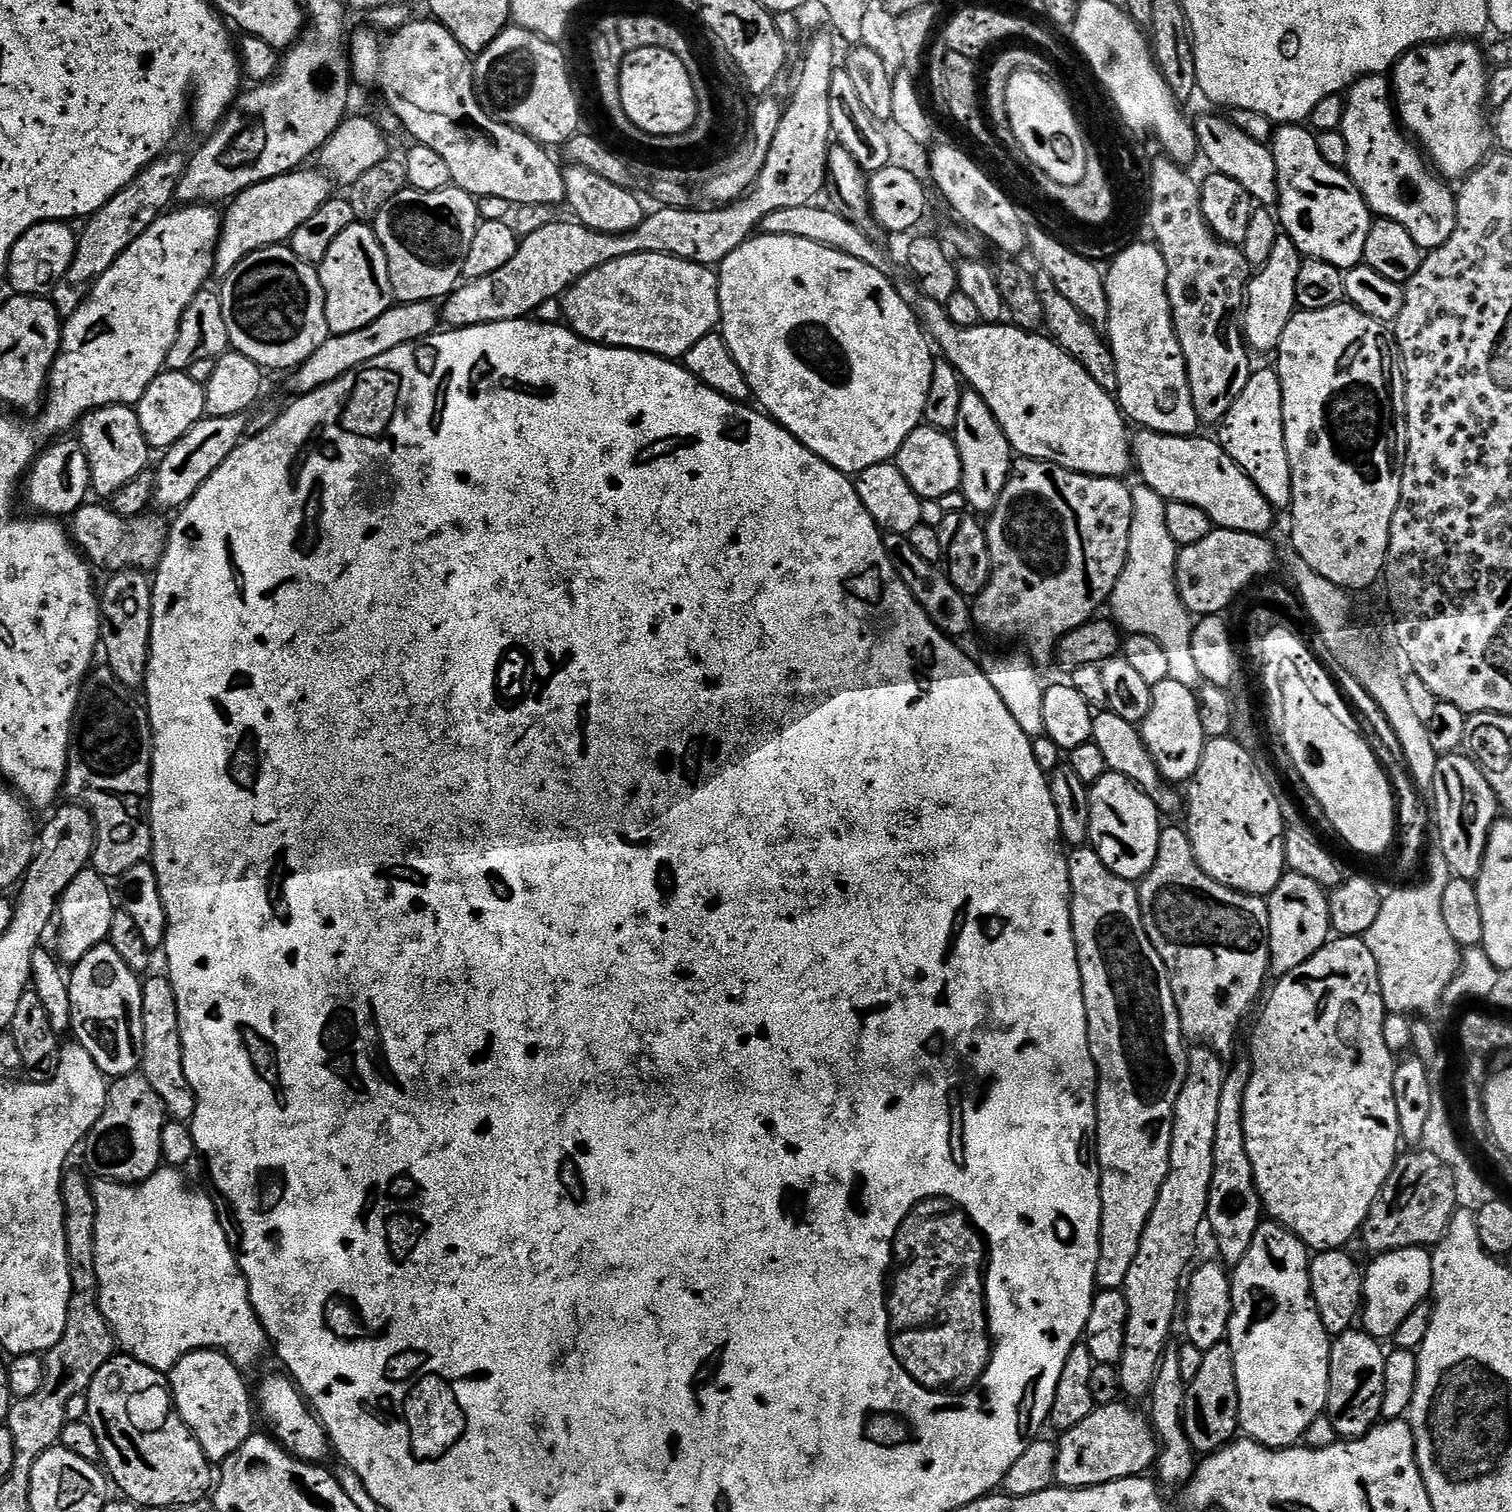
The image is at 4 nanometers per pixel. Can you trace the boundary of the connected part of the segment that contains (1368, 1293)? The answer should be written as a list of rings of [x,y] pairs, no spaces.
[[[1399,1248],[1393,1252],[1381,1252],[1373,1260],[1376,1261],[1364,1272],[1362,1328],[1375,1340],[1387,1342],[1387,1340],[1391,1341],[1395,1337],[1398,1326],[1402,1326],[1402,1322],[1406,1322],[1406,1318],[1410,1318],[1412,1311],[1433,1295],[1432,1252],[1428,1248]]]

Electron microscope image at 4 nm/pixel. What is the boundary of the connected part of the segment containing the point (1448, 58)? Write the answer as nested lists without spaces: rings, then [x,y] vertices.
[[[1457,38],[1413,48],[1403,59],[1397,61],[1390,76],[1394,89],[1394,107],[1401,125],[1415,137],[1419,147],[1433,160],[1440,175],[1452,182],[1463,181],[1476,171],[1490,152],[1490,120],[1484,117],[1483,108],[1489,99],[1490,68],[1484,65],[1484,56],[1476,44],[1479,43]]]

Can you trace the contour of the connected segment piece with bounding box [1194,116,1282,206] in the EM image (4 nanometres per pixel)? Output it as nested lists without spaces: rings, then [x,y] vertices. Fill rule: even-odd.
[[[1204,116],[1200,121],[1195,121],[1194,127],[1202,156],[1216,167],[1213,169],[1219,175],[1234,178],[1234,182],[1246,189],[1257,205],[1272,206],[1281,199],[1280,174],[1276,171],[1276,159],[1272,157],[1272,149],[1268,144],[1258,143],[1231,119],[1223,120],[1220,116]]]

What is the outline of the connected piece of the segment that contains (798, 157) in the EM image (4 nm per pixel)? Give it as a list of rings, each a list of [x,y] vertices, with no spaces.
[[[816,36],[812,40],[812,45],[808,48],[808,53],[804,56],[804,65],[800,68],[800,82],[796,86],[796,93],[792,96],[792,101],[786,104],[782,118],[778,122],[778,134],[774,134],[774,142],[766,158],[762,162],[761,170],[759,169],[758,177],[755,179],[754,187],[743,198],[729,203],[727,206],[716,206],[720,208],[704,208],[701,212],[696,212],[695,207],[691,208],[662,208],[657,207],[656,212],[649,211],[645,215],[643,223],[636,228],[634,232],[623,232],[622,234],[606,234],[605,232],[599,232],[598,230],[590,230],[584,224],[579,222],[571,222],[572,224],[563,224],[563,222],[557,222],[546,226],[542,230],[537,230],[534,234],[523,237],[518,246],[518,250],[514,254],[514,258],[510,258],[510,262],[506,262],[506,266],[502,266],[502,270],[494,270],[494,274],[486,274],[486,278],[478,278],[477,280],[470,280],[461,283],[457,287],[456,291],[451,296],[447,297],[442,304],[442,320],[449,329],[454,328],[469,328],[470,326],[478,326],[479,324],[493,324],[494,322],[506,322],[507,320],[523,320],[531,317],[542,306],[542,302],[550,302],[551,300],[560,300],[564,293],[568,291],[572,285],[577,284],[583,276],[590,275],[594,270],[598,270],[598,266],[606,266],[606,262],[614,262],[618,258],[626,258],[630,254],[638,254],[639,252],[645,252],[646,254],[666,254],[667,256],[673,256],[674,258],[682,258],[683,260],[689,260],[695,264],[702,264],[705,266],[719,266],[723,260],[730,254],[734,254],[734,250],[738,250],[738,246],[742,246],[749,240],[749,238],[763,225],[765,218],[770,214],[774,214],[774,210],[786,210],[790,206],[806,206],[813,203],[817,199],[816,195],[819,194],[823,188],[829,183],[828,179],[828,158],[834,147],[834,133],[832,130],[832,118],[830,116],[831,102],[832,102],[832,79],[834,74],[838,70],[838,64],[836,64],[836,48],[832,45],[833,37],[828,36]]]

